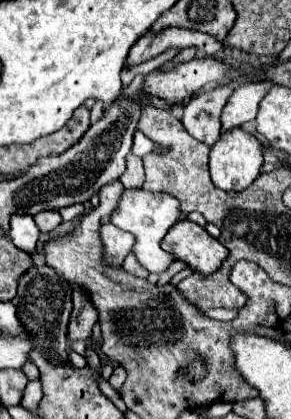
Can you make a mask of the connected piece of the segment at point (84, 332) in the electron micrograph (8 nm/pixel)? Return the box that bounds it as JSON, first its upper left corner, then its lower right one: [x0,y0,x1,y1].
[68,289,96,343]

